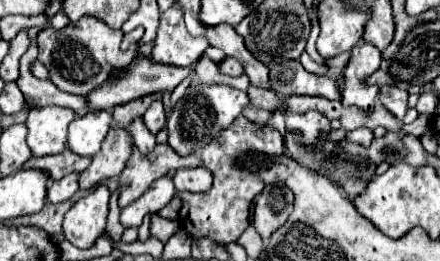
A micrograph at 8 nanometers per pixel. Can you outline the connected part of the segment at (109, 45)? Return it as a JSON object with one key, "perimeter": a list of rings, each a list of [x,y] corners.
{"perimeter":[[[83,17],[75,25],[67,25],[63,29],[53,29],[47,27],[39,33],[37,43],[39,43],[39,55],[37,59],[47,67],[49,79],[63,91],[75,93],[75,95],[87,95],[89,91],[97,89],[111,71],[117,67],[125,67],[131,57],[136,54],[139,42],[133,43],[126,51],[121,51],[123,31],[121,29],[109,29],[105,23],[99,23],[99,19],[89,19]]]}

